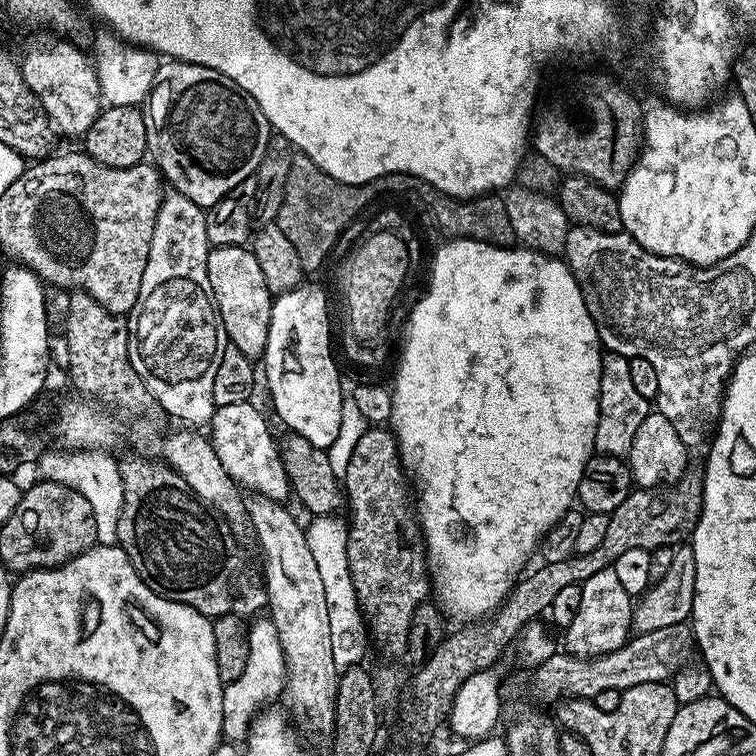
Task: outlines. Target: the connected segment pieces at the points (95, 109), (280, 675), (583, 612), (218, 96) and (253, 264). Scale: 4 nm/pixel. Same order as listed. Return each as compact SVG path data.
M48 34L45 40L32 40L24 57L19 57L20 73L26 86L47 114L53 129L64 136L83 137L100 117L102 101L96 65L91 55L70 44L69 39Z
M270 622L264 624L252 624L248 629L248 657L246 666L234 682L224 686L222 694L222 726L224 736L229 741L240 742L247 737L248 729L252 726L252 721L256 719L258 713L275 696L279 697L284 690L284 655L282 646L278 642L278 630Z
M611 567L598 570L594 578L582 585L582 606L578 606L578 615L563 633L567 651L574 656L591 658L621 648L630 639L633 607L634 598L618 583L618 574L614 574Z
M165 59L161 63L154 78L152 92L146 101L144 121L148 152L153 156L151 159L155 167L169 185L172 183L175 191L205 210L214 207L223 196L229 196L243 180L255 176L270 139L268 119L266 114L262 114L254 98L250 98L237 84L233 84L230 78L226 78L226 74L210 70L210 66L181 60Z
M248 246L212 248L208 254L208 273L210 290L214 290L229 344L238 346L238 350L242 350L249 360L259 361L266 350L266 340L270 338L270 310L274 294L266 286L266 277L258 267L258 258L254 258Z

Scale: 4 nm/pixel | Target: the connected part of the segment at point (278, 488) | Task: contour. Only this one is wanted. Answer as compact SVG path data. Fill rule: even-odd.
M245 402L234 406L217 408L210 421L212 448L218 454L218 462L226 466L226 474L249 493L265 496L277 502L289 499L288 475L278 440L268 429L268 420L255 408L255 403Z

